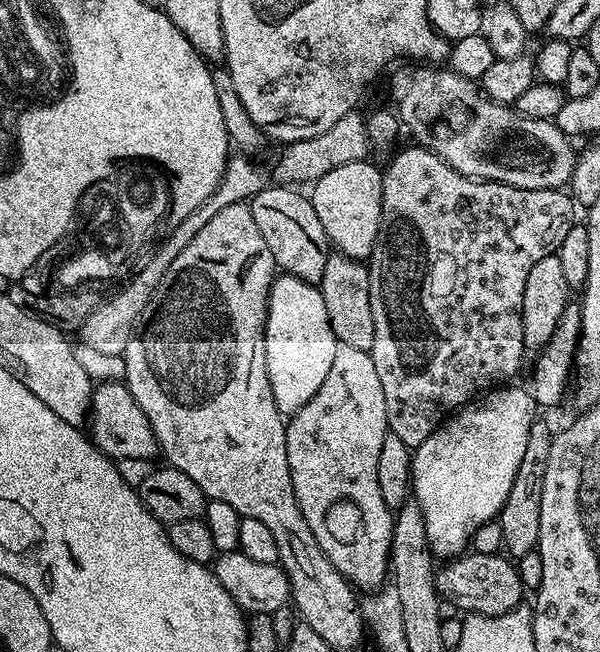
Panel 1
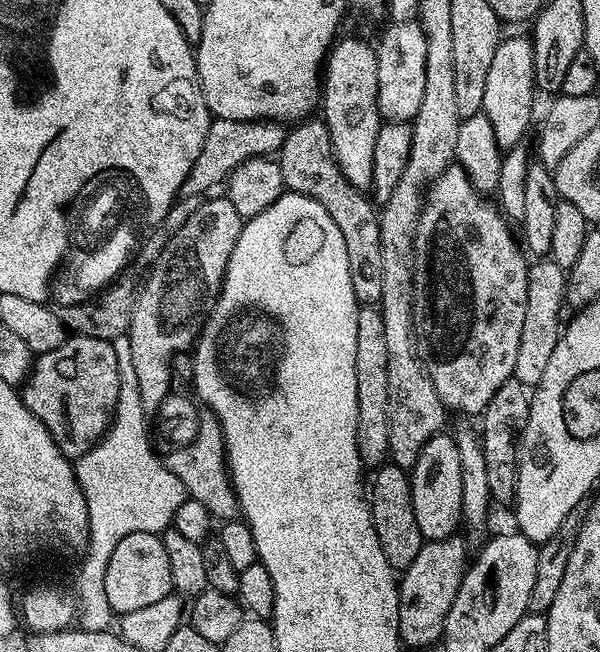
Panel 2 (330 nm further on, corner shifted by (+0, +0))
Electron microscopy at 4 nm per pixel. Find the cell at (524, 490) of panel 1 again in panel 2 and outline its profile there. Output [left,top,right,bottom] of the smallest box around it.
[478,378,531,505]

